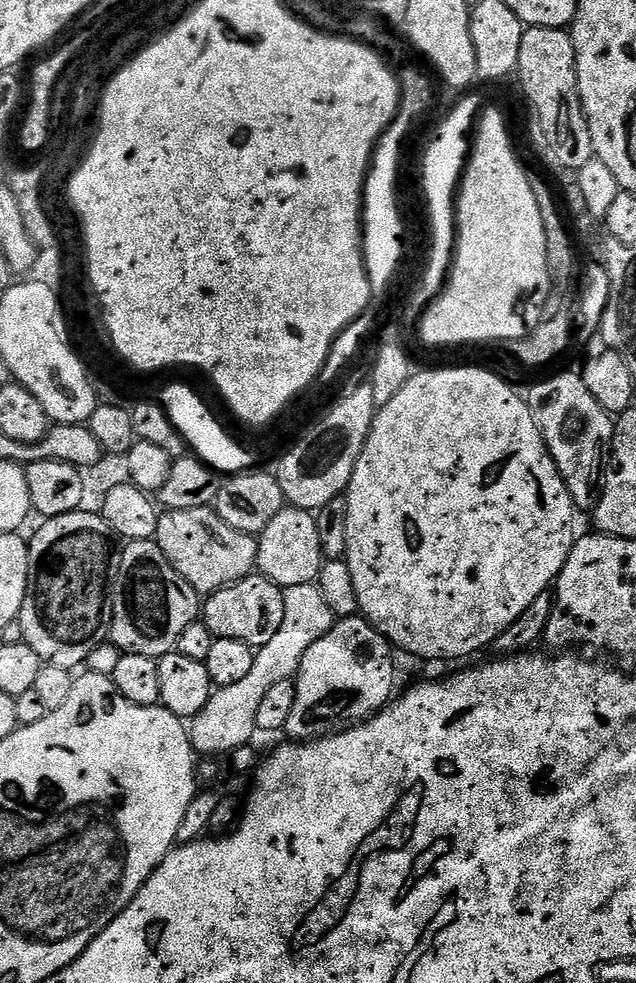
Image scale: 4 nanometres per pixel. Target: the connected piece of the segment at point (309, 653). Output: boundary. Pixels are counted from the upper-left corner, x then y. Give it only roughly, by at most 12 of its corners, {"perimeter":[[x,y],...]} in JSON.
{"perimeter":[[337,619],[294,677],[292,742],[363,724],[397,691],[393,645]]}

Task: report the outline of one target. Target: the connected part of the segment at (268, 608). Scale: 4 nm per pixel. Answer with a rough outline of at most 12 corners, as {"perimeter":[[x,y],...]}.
{"perimeter":[[253,574],[211,593],[202,623],[258,650],[278,634],[284,593]]}

